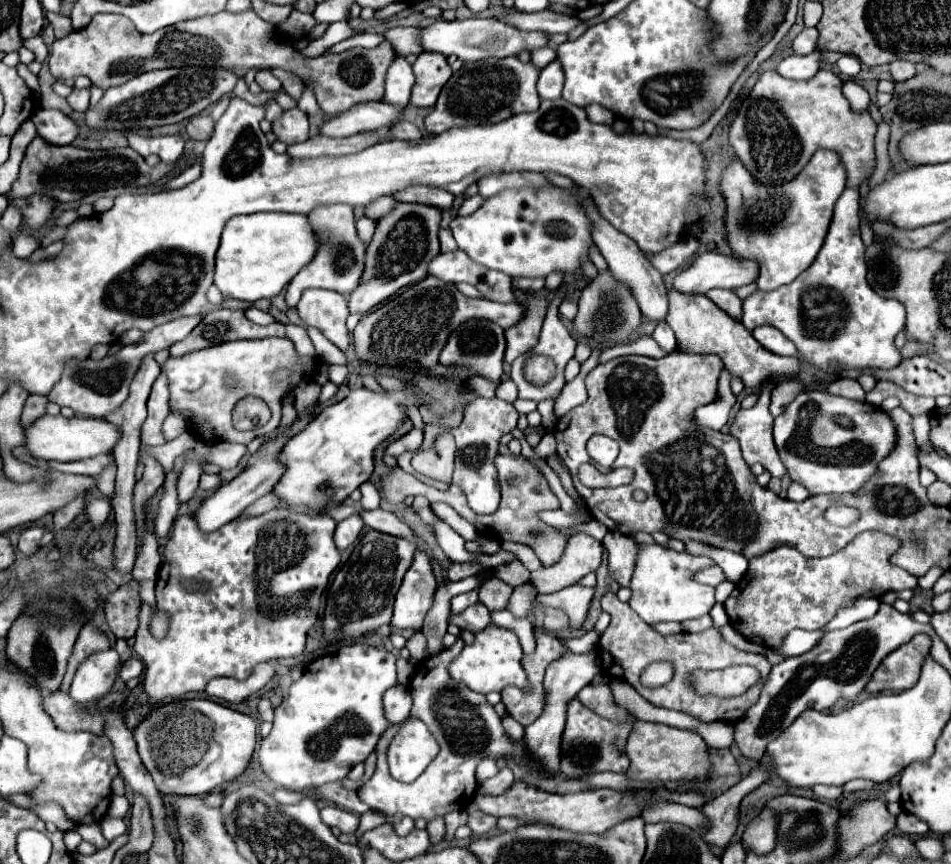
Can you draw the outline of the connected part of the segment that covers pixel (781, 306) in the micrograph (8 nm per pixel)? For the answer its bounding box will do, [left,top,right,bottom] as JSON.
[742,188,906,372]

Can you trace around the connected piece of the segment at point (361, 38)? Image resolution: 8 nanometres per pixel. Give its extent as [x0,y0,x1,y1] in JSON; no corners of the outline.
[328,32,384,52]

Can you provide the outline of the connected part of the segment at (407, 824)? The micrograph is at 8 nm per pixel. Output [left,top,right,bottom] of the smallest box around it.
[388,818,414,836]

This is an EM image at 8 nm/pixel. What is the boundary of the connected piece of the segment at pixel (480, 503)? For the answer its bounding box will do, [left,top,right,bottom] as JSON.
[448,398,518,514]

